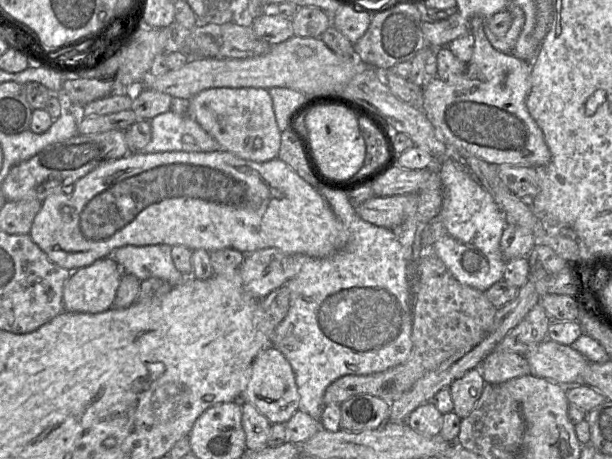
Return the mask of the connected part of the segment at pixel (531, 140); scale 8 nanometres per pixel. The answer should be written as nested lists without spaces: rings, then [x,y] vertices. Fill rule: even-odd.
[[[473,16],[470,33],[474,37],[471,59],[464,64],[464,71],[441,80],[428,78],[423,89],[422,111],[434,126],[444,143],[459,155],[478,157],[495,166],[513,165],[522,167],[545,166],[551,159],[550,150],[544,140],[542,130],[526,107],[530,91],[531,63],[496,50],[485,35],[485,19]]]

